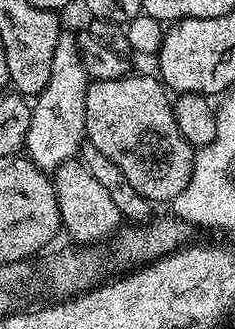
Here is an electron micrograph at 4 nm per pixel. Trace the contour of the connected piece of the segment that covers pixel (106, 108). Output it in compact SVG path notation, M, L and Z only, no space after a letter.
M128 74L112 80L90 81L85 98L85 140L101 150L144 199L173 202L189 186L197 152L177 130L168 89L162 79L152 76Z

